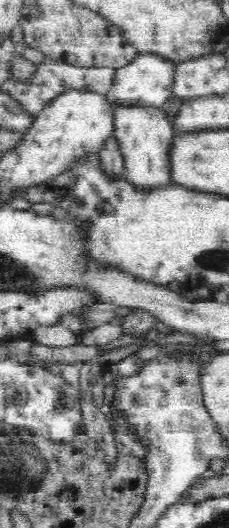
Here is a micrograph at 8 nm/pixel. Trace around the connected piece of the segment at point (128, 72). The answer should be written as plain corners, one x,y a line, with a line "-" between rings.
138,54
131,62
116,69
111,88
105,94
105,101
114,109
118,108
161,108
171,96
173,63
154,54

